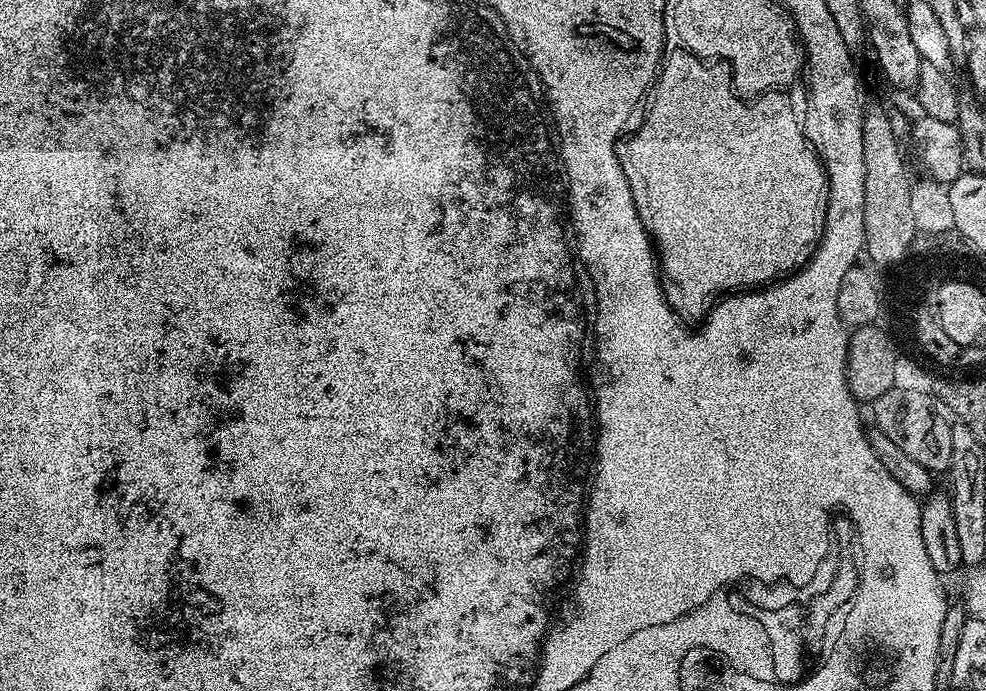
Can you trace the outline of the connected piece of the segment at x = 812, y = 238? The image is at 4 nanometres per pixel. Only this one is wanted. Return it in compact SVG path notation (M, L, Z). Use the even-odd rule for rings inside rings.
M668 46L668 68L664 68L664 80L660 80L660 88L656 88L656 96L652 99L652 112L648 112L648 124L644 124L640 136L635 136L634 139L628 140L628 144L621 145L619 154L621 155L621 160L624 162L625 172L628 172L628 176L632 176L632 192L635 193L636 205L638 205L638 218L642 222L642 226L647 230L655 251L658 253L658 268L662 273L663 279L666 281L663 285L664 297L669 306L676 311L676 315L685 322L692 322L691 320L697 320L696 322L703 321L713 307L714 299L712 300L712 296L720 298L725 294L735 293L737 290L752 290L757 286L768 286L803 268L804 265L811 260L812 253L815 252L821 236L824 235L824 223L826 222L826 214L828 213L828 173L824 171L824 166L820 163L819 156L816 155L816 152L812 149L812 144L806 138L806 134L804 133L804 119L799 116L798 110L790 110L786 98L780 98L780 94L774 94L767 102L762 102L759 106L754 106L754 114L752 114L752 112L748 112L744 106L740 106L740 104L732 98L730 88L728 88L728 76L726 76L726 70L724 70L724 68L710 68L710 70L708 70L708 68L704 68L702 64L698 64L694 58L688 58L688 56L682 56L682 54L672 56L672 48L670 48L670 46ZM700 90L710 90L710 92L714 92L714 96L702 96L702 94L698 94ZM704 102L714 102L714 108L720 108L720 110L726 114L726 118L722 118L724 122L720 122L720 124L710 124L710 120L706 120L706 118L702 118L702 116L700 116L700 118L692 118L690 114L696 116L698 110L700 110L700 112L702 112L702 110L714 110L714 108L702 108L700 104L704 104Z

